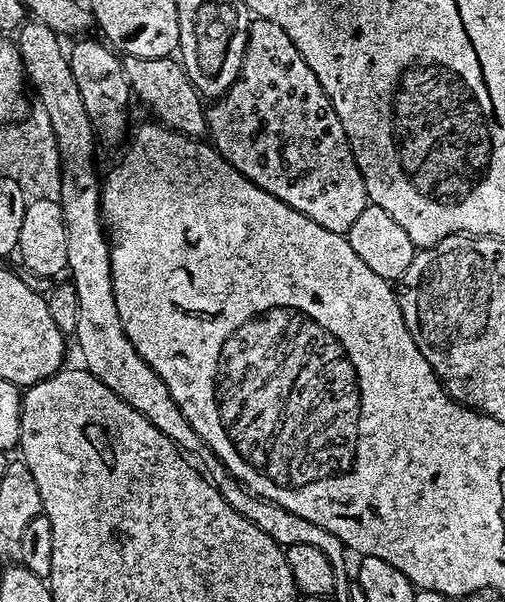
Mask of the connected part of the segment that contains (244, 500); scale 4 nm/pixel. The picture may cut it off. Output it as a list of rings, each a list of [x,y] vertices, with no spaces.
[[[27,20],[16,31],[18,54],[22,58],[22,68],[26,72],[29,85],[38,93],[41,109],[45,110],[51,120],[51,132],[57,138],[59,156],[61,158],[60,198],[58,202],[64,216],[64,236],[66,237],[66,270],[70,274],[69,285],[72,287],[80,316],[76,320],[76,332],[81,351],[84,352],[84,364],[89,374],[96,376],[100,384],[112,388],[120,400],[124,400],[136,412],[140,412],[164,436],[173,440],[179,450],[185,452],[201,469],[214,487],[224,496],[224,500],[248,520],[248,524],[256,524],[264,536],[285,548],[292,544],[312,544],[312,548],[320,548],[324,556],[332,564],[335,576],[342,576],[346,570],[348,551],[343,542],[332,532],[320,528],[320,524],[312,524],[312,520],[304,520],[304,516],[296,516],[296,512],[288,512],[288,508],[280,508],[280,504],[270,502],[254,494],[243,482],[236,480],[228,468],[204,444],[200,432],[188,424],[184,412],[172,400],[172,392],[164,380],[152,369],[132,348],[132,340],[124,332],[124,324],[120,324],[120,312],[116,312],[116,296],[112,292],[112,264],[110,263],[110,244],[106,236],[106,228],[102,224],[102,184],[100,170],[94,167],[94,142],[96,135],[88,120],[88,112],[84,112],[84,100],[80,100],[80,88],[76,88],[76,80],[72,76],[72,68],[67,51],[62,50],[59,35],[52,32],[43,22]]]

